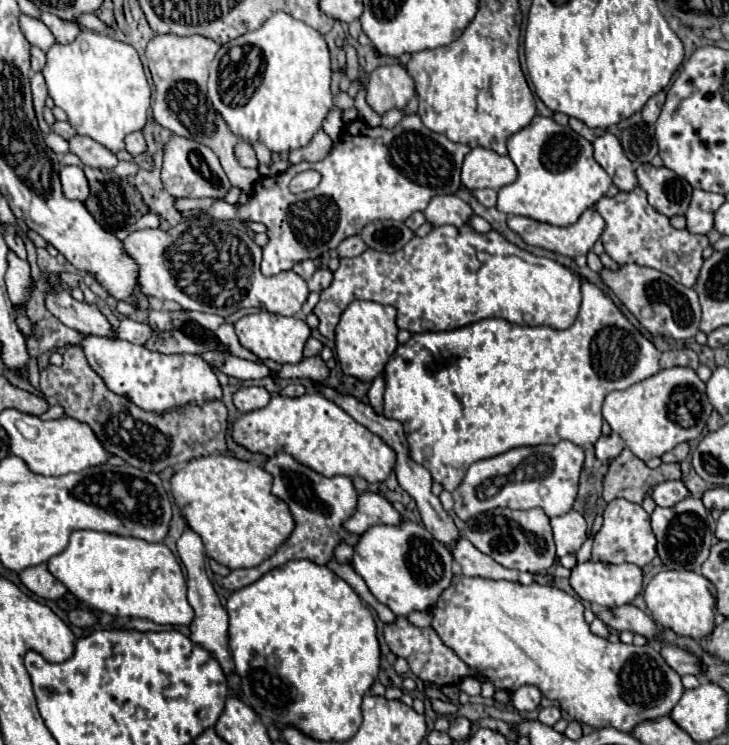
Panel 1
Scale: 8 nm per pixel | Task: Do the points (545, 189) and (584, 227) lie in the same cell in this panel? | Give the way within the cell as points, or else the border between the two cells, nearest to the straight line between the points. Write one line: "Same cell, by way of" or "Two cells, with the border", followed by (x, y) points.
Two cells, with the border (508, 215), (526, 216), (527, 218), (546, 222), (553, 226), (565, 227), (577, 222), (585, 210), (595, 207)

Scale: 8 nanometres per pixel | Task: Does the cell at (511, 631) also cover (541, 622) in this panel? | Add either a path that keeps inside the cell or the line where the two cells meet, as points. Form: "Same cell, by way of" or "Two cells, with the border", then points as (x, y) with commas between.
Same cell, by way of (526, 626)

